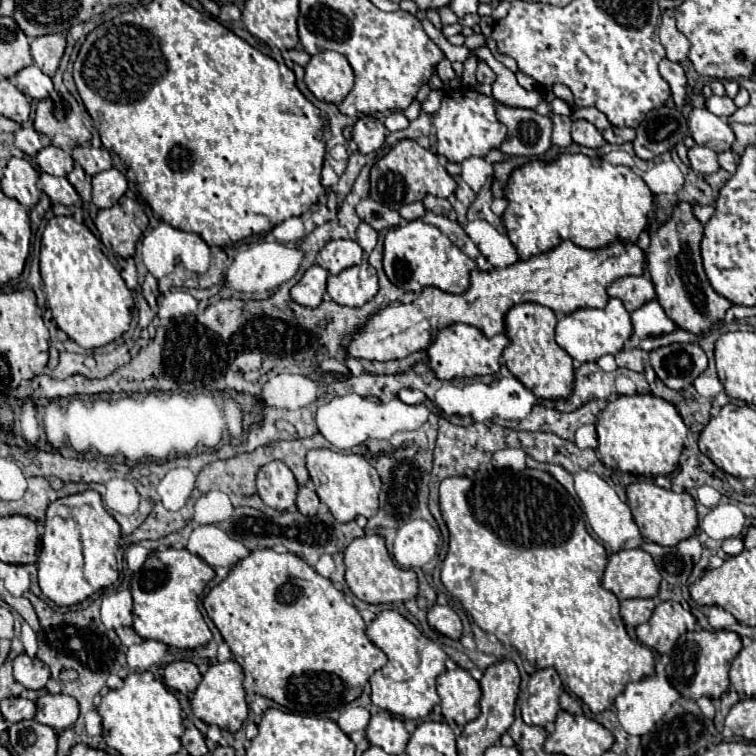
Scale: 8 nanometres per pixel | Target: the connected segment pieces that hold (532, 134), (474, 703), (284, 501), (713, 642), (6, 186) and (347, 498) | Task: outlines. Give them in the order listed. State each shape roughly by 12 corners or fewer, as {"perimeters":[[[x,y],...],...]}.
{"perimeters":[[[495,100],[507,126],[501,152],[541,156],[551,146],[551,120]],[[463,668],[437,678],[445,722],[459,736],[479,716],[479,682]],[[287,464],[259,470],[257,490],[267,506],[295,506],[299,486]],[[729,630],[683,634],[667,666],[683,698],[719,698],[743,648]],[[11,158],[1,178],[3,194],[25,208],[41,198],[39,172]],[[307,454],[317,496],[335,520],[371,518],[383,484],[363,456]]]}

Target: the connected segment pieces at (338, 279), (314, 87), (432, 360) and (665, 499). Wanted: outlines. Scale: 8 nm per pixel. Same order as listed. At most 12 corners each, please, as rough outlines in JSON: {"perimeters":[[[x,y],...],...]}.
{"perimeters":[[[363,262],[327,278],[327,294],[359,308],[379,290],[377,272]],[[319,52],[305,66],[307,88],[341,104],[353,70],[339,52]],[[469,324],[435,332],[439,380],[497,374],[507,334]],[[653,482],[627,486],[645,540],[661,546],[697,532],[695,500]]]}

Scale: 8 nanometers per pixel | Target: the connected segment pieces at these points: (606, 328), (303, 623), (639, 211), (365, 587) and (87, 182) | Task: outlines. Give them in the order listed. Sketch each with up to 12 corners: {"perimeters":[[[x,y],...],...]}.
{"perimeters":[[[619,298],[579,308],[557,324],[575,360],[621,352],[633,334]],[[253,550],[203,606],[245,690],[319,716],[385,652],[291,552]],[[627,166],[515,168],[501,220],[521,260],[637,242],[653,212]],[[383,536],[345,548],[349,590],[369,604],[407,602],[417,576],[387,554]],[[79,164],[67,180],[83,202],[91,202],[91,176]]]}

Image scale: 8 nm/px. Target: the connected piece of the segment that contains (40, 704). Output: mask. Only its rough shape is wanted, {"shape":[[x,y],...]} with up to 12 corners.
{"shape":[[67,694],[37,700],[35,720],[63,732],[75,724],[79,704]]}

